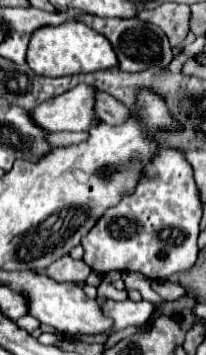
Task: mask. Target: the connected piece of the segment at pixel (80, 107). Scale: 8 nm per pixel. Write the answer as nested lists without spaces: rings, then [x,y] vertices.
[[[79,84],[33,108],[31,120],[45,132],[85,132],[99,120],[93,112],[93,86]]]

